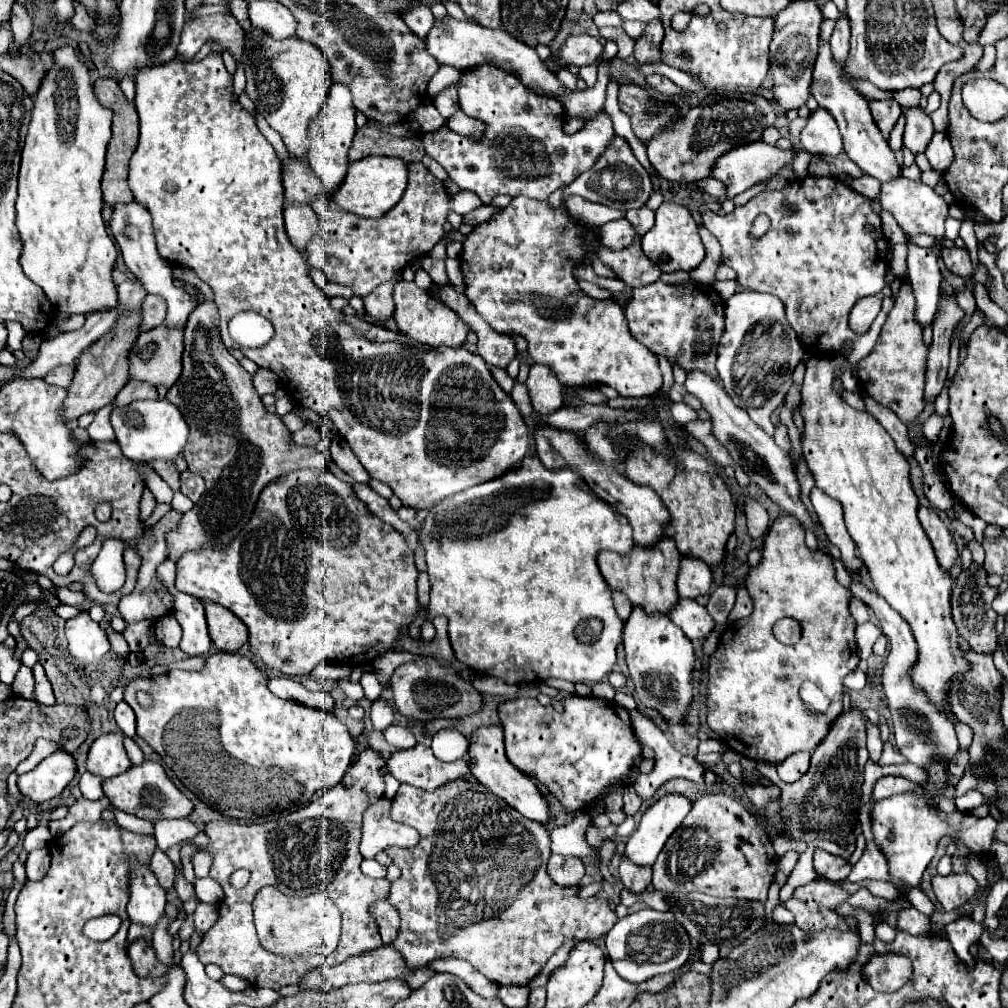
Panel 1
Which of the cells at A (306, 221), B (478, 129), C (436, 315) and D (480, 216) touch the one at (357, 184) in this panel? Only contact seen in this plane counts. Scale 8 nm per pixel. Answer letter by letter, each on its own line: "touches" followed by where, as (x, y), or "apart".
A: apart
B: apart
C: apart
D: apart

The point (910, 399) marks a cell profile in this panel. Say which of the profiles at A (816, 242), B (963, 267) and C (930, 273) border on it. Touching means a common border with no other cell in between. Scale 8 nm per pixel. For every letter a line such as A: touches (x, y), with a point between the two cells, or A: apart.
A: touches (865, 357)
B: apart
C: touches (915, 303)

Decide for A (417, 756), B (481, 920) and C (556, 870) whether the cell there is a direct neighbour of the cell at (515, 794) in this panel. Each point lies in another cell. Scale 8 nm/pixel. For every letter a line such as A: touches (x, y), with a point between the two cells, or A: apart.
A: touches (469, 767)
B: touches (505, 801)
C: apart

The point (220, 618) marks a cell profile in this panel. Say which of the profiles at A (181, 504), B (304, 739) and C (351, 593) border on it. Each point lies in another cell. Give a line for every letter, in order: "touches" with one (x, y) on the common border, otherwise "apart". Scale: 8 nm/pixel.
A: apart
B: touches (225, 651)
C: touches (234, 615)

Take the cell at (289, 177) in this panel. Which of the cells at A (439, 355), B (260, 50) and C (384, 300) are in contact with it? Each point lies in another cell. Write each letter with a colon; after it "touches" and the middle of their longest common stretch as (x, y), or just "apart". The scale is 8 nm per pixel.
A: touches (282, 184)
B: touches (296, 156)
C: apart

